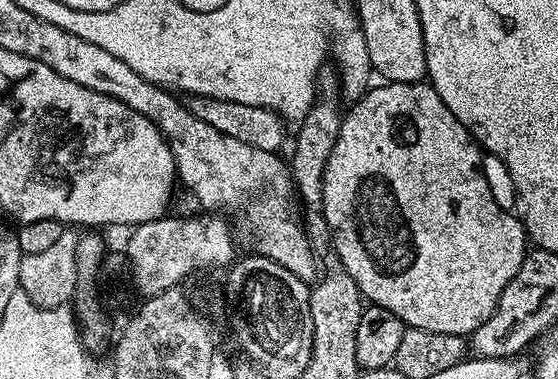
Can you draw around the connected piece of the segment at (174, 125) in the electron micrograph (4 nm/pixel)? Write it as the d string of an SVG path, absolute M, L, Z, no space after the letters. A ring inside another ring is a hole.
M176 94L171 96L171 119L163 119L158 128L175 157L178 182L182 186L184 183L195 194L196 201L203 206L200 208L211 213L219 213L224 210L222 207L239 207L246 199L252 199L255 203L247 207L247 231L259 242L258 254L277 261L277 265L285 265L285 269L289 269L289 273L293 273L299 279L311 281L316 278L315 255L311 252L313 243L301 218L295 182L291 180L291 168L284 160L283 163L279 160L278 152L254 148L253 145L248 145L237 137L221 133L207 121L201 121L192 114Z

